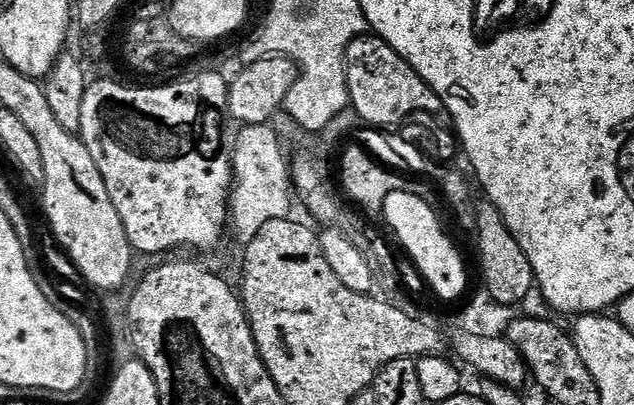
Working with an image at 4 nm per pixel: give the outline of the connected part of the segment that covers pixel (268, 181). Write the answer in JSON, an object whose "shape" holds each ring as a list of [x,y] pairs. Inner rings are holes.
{"shape":[[[244,124],[231,147],[235,182],[229,200],[229,217],[231,227],[237,230],[237,237],[243,245],[251,243],[269,221],[285,219],[293,202],[290,164],[273,128],[270,124]]]}

